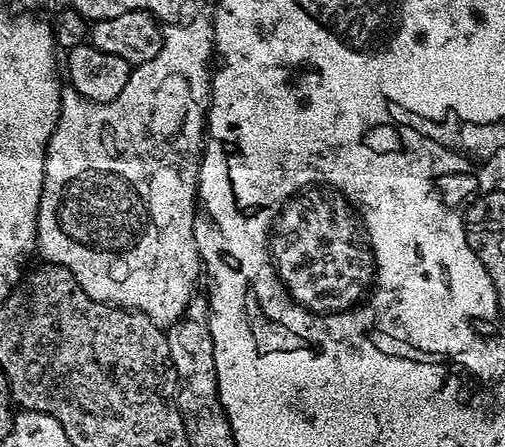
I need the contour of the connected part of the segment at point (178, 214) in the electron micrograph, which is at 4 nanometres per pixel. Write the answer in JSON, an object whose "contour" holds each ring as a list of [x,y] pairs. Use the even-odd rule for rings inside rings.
{"contour":[[[146,61],[142,67],[135,68],[134,74],[128,79],[126,89],[118,99],[103,105],[97,105],[89,99],[82,99],[80,94],[68,89],[63,92],[60,116],[56,122],[56,132],[48,142],[48,157],[44,164],[44,188],[38,209],[36,229],[36,246],[41,260],[57,263],[70,273],[74,273],[82,289],[92,299],[110,301],[114,307],[135,309],[148,315],[150,321],[167,325],[177,323],[192,300],[197,290],[192,278],[201,278],[202,264],[200,252],[194,249],[196,240],[197,216],[192,215],[194,207],[194,188],[200,180],[200,157],[204,141],[196,144],[196,95],[188,95],[188,79],[180,79],[180,71],[156,71],[155,61]]]}

